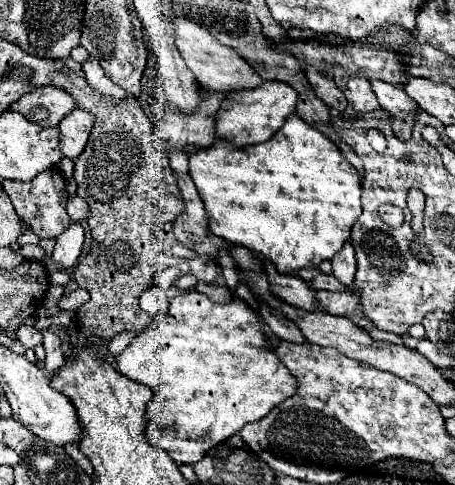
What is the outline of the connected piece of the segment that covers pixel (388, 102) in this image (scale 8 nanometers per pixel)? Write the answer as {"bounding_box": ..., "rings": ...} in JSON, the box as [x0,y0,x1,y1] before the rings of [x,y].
{"bounding_box":[371,79,419,141],"rings":[[[377,79],[371,81],[371,85],[373,85],[373,91],[375,91],[381,107],[385,111],[389,111],[389,115],[395,121],[401,121],[401,123],[393,123],[395,137],[399,137],[401,141],[409,141],[411,131],[413,131],[413,123],[419,113],[417,103],[401,87],[385,85],[383,81],[377,81]]]}

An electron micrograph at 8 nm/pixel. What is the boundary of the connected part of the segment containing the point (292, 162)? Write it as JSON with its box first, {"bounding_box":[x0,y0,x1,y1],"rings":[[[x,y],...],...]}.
{"bounding_box":[189,115,361,273],"rings":[[[291,115],[265,143],[237,149],[227,141],[215,141],[209,149],[191,153],[189,175],[205,203],[211,233],[231,245],[243,245],[265,255],[279,273],[295,273],[305,267],[319,267],[323,261],[331,261],[349,239],[351,227],[361,215],[361,183],[357,171],[331,139],[297,115]]]}

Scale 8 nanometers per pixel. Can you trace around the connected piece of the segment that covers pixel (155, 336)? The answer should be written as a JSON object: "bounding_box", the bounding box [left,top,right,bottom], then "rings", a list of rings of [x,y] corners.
{"bounding_box":[117,291,297,465],"rings":[[[185,291],[177,297],[171,299],[169,303],[169,309],[167,309],[167,315],[163,317],[153,317],[151,319],[151,325],[147,325],[127,347],[121,355],[117,355],[117,371],[137,383],[143,383],[147,387],[151,387],[153,391],[153,399],[151,403],[147,405],[147,425],[145,425],[145,435],[147,439],[157,445],[159,449],[165,449],[175,463],[187,463],[187,465],[193,465],[197,463],[211,447],[223,443],[225,439],[229,439],[231,435],[237,435],[241,431],[243,425],[247,423],[255,423],[259,419],[263,419],[273,407],[277,407],[281,401],[285,401],[287,397],[291,397],[297,389],[297,381],[295,377],[289,373],[289,369],[285,369],[285,365],[279,361],[279,357],[275,355],[275,351],[269,347],[269,341],[263,333],[263,319],[255,315],[255,311],[245,303],[245,301],[239,301],[239,299],[233,299],[231,303],[213,303],[207,295],[203,293],[197,293],[197,291]]]}

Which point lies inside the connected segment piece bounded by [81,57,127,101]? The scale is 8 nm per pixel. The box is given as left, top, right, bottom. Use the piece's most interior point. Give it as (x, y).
(93, 71)

